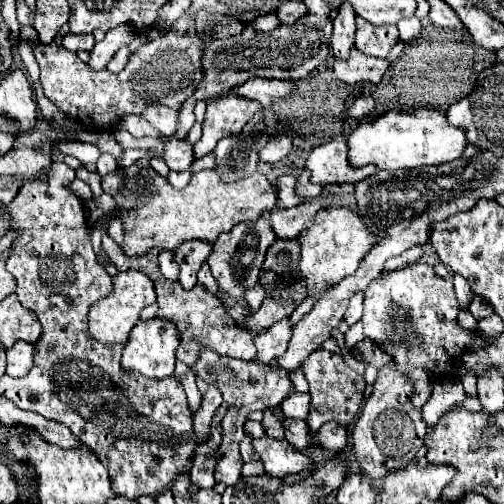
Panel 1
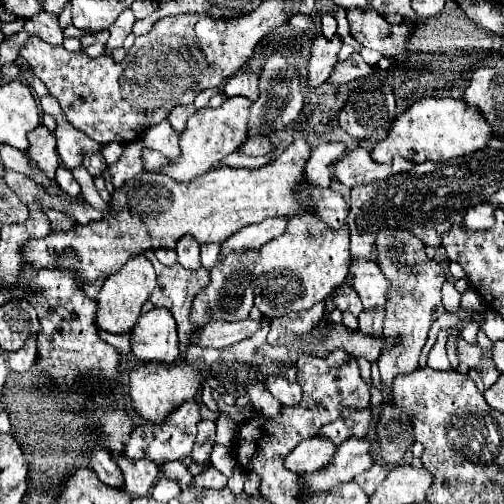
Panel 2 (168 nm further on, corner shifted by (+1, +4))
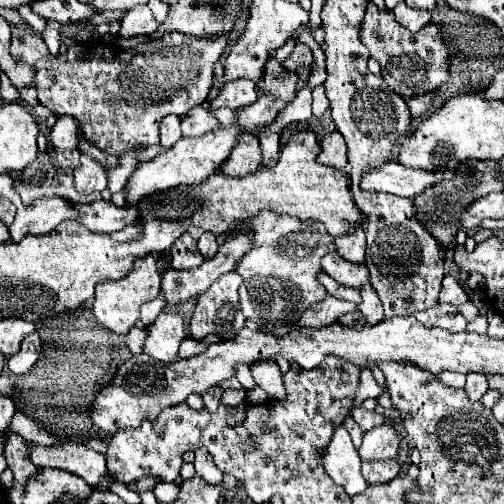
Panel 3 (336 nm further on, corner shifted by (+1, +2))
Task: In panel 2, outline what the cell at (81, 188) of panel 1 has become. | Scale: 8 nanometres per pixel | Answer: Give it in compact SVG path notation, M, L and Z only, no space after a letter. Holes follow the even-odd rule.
M37 125L27 135L27 139L29 139L29 149L25 151L25 155L53 181L55 179L55 171L59 167L55 135L51 135L45 125Z

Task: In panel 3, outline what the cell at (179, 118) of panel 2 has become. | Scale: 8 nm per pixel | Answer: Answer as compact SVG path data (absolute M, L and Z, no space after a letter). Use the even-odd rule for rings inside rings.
M197 105L189 115L181 117L181 129L185 137L201 137L203 133L219 129L219 121L201 105Z

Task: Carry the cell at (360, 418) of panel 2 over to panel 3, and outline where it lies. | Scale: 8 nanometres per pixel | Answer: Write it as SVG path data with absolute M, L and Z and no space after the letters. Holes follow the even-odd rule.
M353 409L353 419L361 425L361 429L363 431L371 431L373 427L379 427L379 425L383 425L383 421L385 421L385 417L383 415L379 415L379 413L375 413L375 411L367 411L367 409Z

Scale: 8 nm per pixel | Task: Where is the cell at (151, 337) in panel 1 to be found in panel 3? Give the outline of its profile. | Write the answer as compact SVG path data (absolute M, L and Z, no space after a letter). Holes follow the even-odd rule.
M161 311L157 321L147 329L147 341L143 351L157 361L171 363L177 361L177 351L181 341L187 337L185 319L175 311Z

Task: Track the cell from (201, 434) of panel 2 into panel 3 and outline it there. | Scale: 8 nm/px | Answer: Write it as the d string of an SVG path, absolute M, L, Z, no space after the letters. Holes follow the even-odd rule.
M205 449L195 451L195 473L201 475L209 485L219 485L223 481L223 473L211 461L211 455Z

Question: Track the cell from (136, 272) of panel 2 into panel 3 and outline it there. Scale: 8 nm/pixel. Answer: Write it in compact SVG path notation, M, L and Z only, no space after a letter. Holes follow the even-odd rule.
M145 255L139 257L135 263L135 269L119 281L101 281L95 289L95 303L93 303L93 313L99 323L103 323L107 329L111 329L117 335L129 333L129 329L135 325L139 319L139 309L143 303L155 299L159 295L159 283L161 275L157 269L157 259L155 255Z

